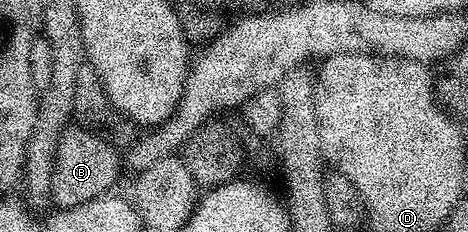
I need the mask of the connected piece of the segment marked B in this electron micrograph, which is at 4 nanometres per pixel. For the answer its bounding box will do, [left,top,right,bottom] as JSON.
[50,125,122,208]

